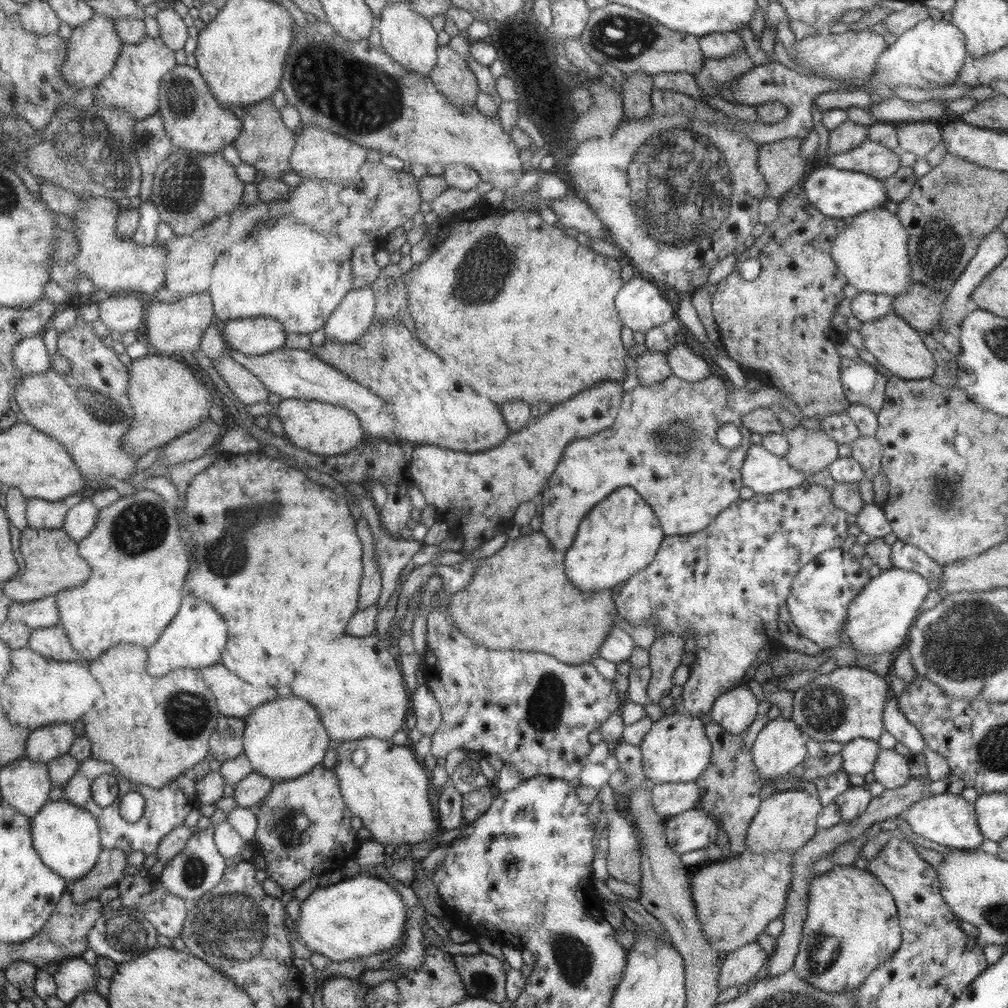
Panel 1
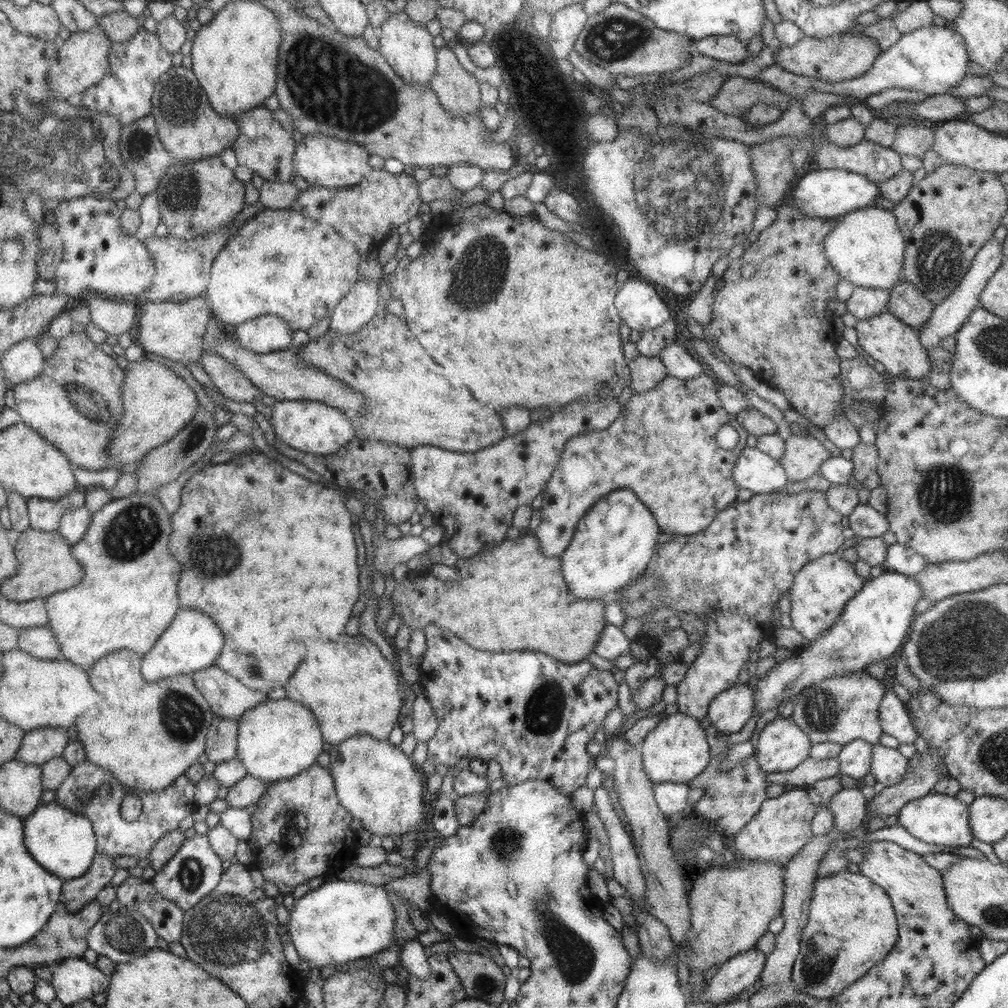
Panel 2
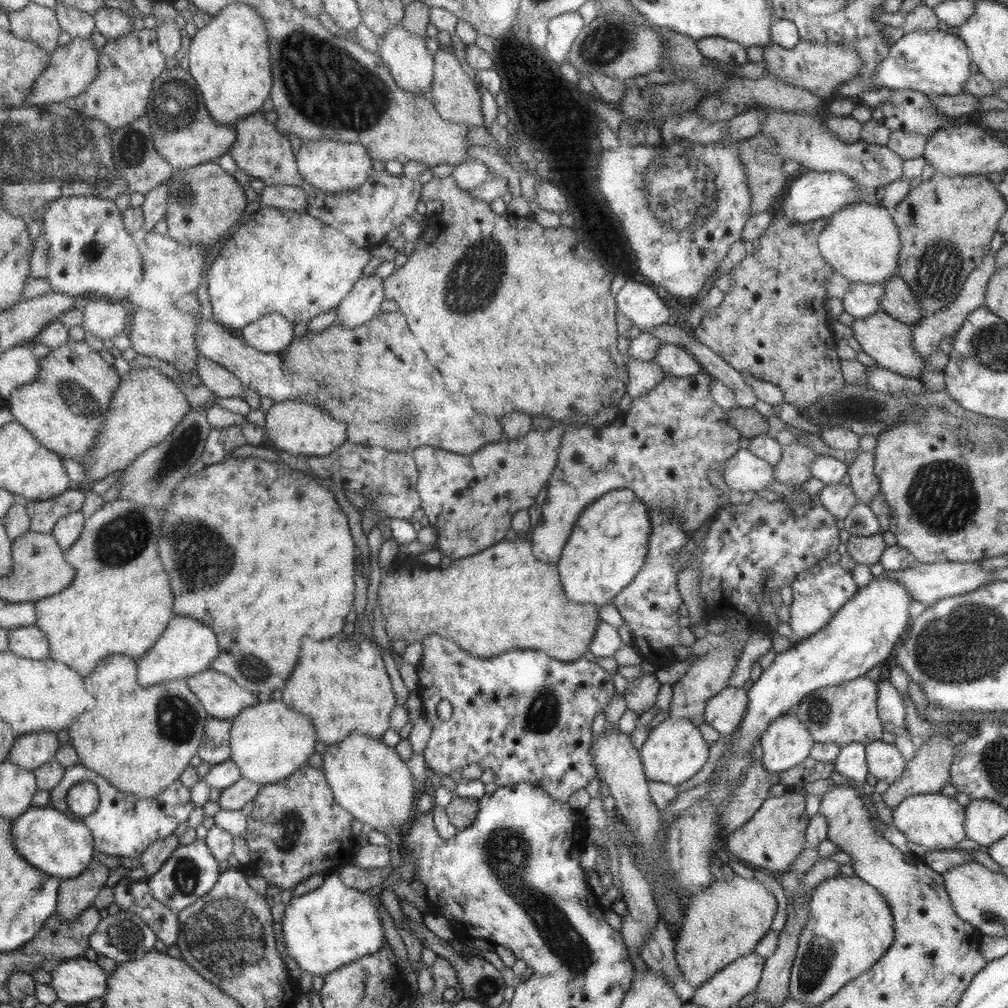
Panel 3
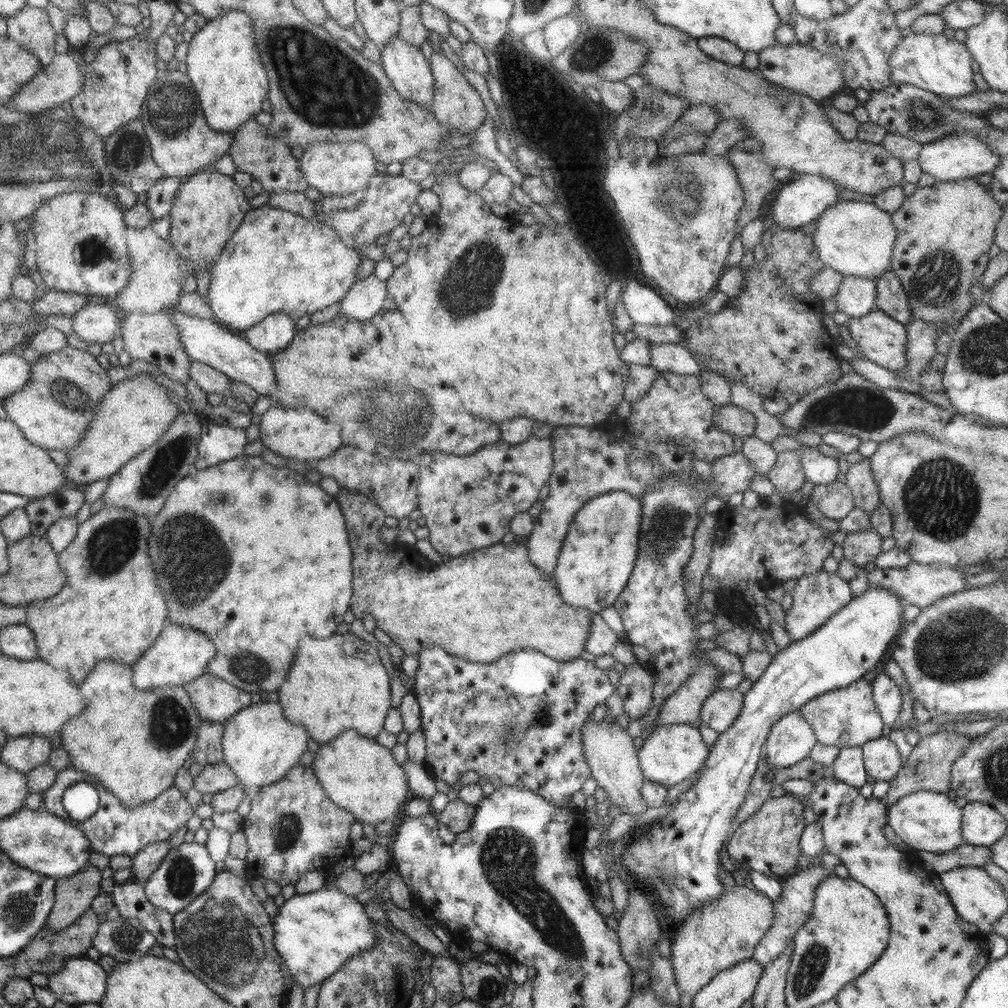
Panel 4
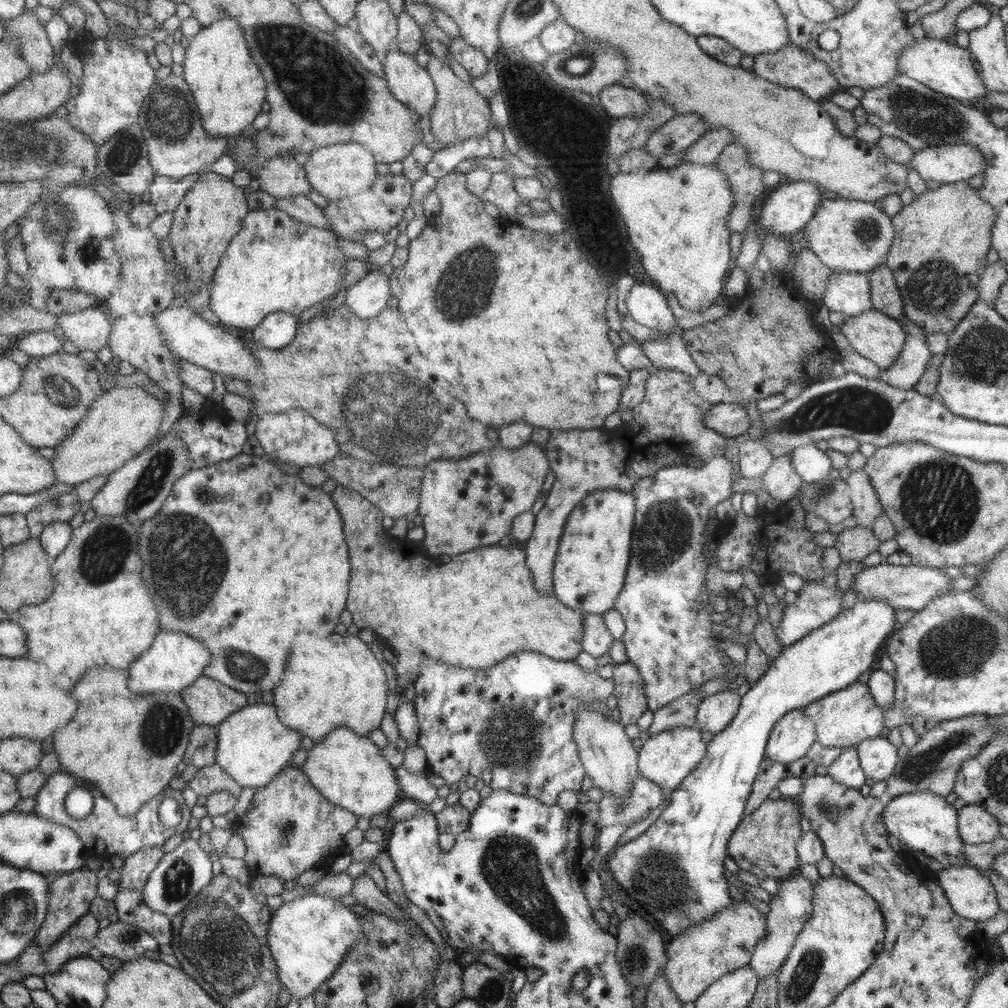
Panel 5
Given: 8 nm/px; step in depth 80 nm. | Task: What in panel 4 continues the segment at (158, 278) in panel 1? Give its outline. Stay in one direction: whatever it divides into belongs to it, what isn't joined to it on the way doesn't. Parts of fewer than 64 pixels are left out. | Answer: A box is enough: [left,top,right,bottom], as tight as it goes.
[29,191,131,298]

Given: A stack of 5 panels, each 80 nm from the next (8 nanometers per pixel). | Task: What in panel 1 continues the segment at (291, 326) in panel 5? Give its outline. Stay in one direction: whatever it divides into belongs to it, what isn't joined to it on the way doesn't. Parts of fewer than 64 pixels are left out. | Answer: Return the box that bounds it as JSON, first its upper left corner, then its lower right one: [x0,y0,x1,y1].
[218,317,287,356]

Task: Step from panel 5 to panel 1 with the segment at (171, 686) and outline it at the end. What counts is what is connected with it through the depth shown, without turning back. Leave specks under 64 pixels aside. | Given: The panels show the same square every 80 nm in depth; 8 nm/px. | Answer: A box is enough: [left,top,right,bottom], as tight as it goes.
[146,594,230,677]

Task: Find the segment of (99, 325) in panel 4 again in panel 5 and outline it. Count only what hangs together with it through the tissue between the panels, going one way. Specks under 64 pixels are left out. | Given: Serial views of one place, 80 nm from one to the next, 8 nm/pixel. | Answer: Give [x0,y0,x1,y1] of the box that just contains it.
[55,306,111,352]

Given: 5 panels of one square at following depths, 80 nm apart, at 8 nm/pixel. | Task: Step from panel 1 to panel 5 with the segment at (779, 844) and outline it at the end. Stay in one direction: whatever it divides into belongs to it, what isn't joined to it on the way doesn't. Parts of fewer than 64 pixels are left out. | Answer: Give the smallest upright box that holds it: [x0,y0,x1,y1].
[727,797,803,879]

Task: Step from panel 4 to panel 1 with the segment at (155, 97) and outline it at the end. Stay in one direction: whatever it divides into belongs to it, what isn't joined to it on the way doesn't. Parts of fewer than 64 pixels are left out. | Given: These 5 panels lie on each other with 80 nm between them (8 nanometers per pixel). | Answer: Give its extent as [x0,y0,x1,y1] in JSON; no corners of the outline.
[158,65,242,154]

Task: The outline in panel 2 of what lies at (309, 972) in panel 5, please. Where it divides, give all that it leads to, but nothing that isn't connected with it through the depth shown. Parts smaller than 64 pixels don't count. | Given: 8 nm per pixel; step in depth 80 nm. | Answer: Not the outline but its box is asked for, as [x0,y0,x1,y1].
[285,875,394,969]

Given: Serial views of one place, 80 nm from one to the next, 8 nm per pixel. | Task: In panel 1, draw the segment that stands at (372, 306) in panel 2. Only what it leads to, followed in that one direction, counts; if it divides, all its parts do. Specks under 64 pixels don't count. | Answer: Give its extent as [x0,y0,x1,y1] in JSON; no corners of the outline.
[323,287,375,343]

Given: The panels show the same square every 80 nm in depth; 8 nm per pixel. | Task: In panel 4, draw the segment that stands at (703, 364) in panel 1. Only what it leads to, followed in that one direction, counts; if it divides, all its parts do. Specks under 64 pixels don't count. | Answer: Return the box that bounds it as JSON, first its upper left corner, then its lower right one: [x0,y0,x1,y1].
[650,343,703,375]

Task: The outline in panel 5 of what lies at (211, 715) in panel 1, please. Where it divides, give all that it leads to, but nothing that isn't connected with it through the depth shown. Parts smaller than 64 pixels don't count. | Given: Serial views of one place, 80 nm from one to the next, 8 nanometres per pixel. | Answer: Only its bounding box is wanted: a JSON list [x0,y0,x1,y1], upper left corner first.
[53,668,196,816]

